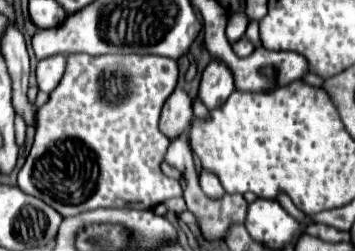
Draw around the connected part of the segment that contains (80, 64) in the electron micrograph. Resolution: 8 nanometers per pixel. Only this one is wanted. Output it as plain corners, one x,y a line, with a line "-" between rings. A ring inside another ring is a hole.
76,53
76,55
68,55
66,59
66,71
64,77
60,79
58,87
50,93
50,99
38,109
38,129
36,129
36,139
34,145
30,149
30,155
26,157
24,167
18,173
18,187
32,195
42,199
44,203
48,203
50,207
54,207
62,217
72,217
84,211
90,211
94,207
156,207
158,203
170,199
170,197
180,197
182,195
182,187
176,179
168,179
162,171
160,171
160,163
164,161
166,149
168,149
168,137
164,137
158,129
158,119
160,119
160,111
162,105
166,101
166,97
170,97
170,93
174,91
178,81
178,63
176,59
170,57
158,57
158,55
84,55
84,53

